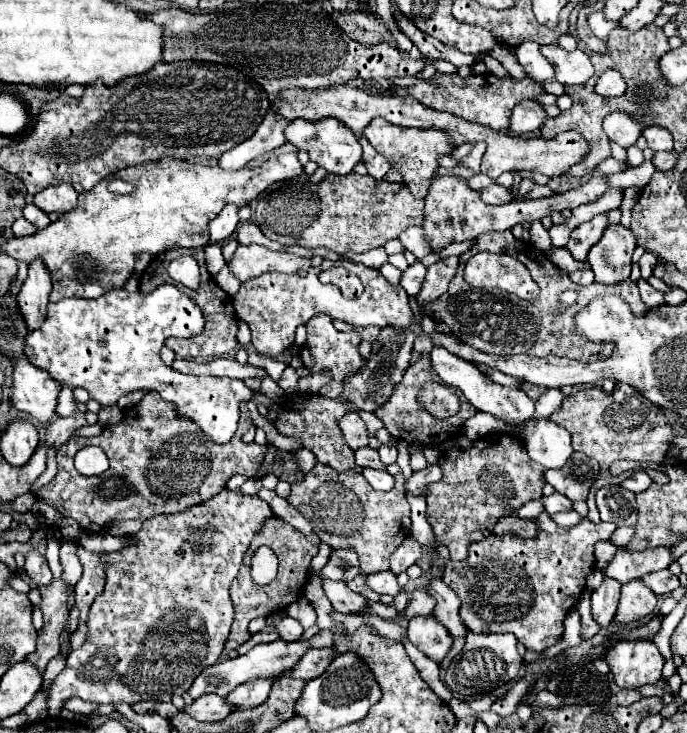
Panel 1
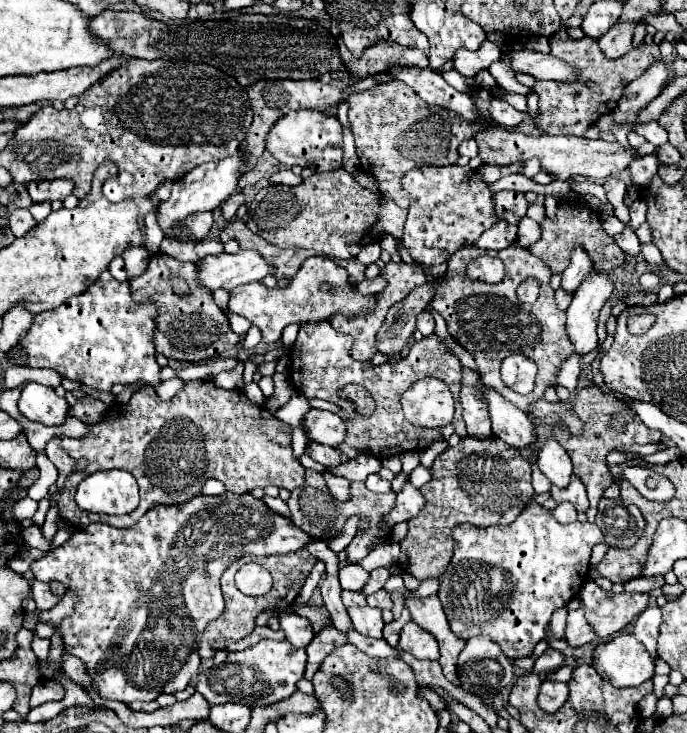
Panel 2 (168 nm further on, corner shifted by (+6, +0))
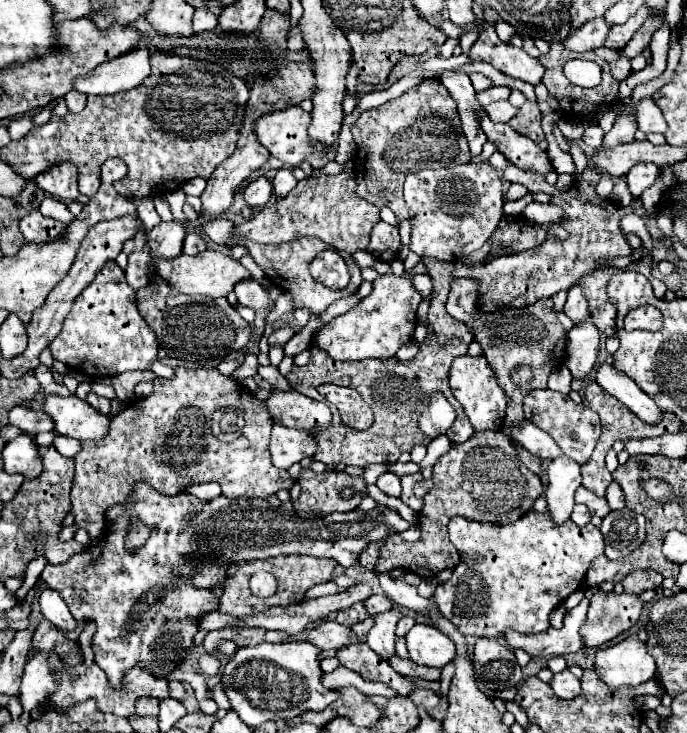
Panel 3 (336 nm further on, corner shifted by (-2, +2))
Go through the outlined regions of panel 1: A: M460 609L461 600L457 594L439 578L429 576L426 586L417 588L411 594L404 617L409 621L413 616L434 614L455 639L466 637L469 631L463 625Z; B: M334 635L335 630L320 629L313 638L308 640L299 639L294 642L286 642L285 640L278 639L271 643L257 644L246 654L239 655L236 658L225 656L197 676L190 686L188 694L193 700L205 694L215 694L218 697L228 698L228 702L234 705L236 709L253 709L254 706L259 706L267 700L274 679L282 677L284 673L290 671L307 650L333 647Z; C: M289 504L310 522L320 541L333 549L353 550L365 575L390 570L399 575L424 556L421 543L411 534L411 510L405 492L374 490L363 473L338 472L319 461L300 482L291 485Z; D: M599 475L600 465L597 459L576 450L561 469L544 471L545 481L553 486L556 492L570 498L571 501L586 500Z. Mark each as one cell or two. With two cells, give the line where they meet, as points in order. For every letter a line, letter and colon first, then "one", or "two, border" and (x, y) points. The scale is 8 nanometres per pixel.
A: two, border (425, 586), (425, 590), (435, 601), (432, 613)
B: two, border (273, 679), (270, 676), (253, 677), (232, 689), (225, 696)
C: two, border (409, 534), (392, 552), (389, 559), (390, 569)
D: one

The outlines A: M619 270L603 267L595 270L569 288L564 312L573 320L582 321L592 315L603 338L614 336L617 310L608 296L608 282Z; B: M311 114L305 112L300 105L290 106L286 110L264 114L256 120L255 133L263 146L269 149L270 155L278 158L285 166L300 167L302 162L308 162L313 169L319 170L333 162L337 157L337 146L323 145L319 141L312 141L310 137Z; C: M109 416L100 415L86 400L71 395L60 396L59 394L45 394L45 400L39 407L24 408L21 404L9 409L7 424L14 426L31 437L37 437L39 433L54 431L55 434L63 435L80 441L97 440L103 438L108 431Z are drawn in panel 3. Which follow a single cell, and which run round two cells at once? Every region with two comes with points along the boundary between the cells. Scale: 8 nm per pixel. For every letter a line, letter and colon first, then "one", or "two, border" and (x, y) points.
A: two, border (577, 283), (585, 294), (590, 314)
B: one
C: two, border (39, 407), (51, 420), (54, 430)

